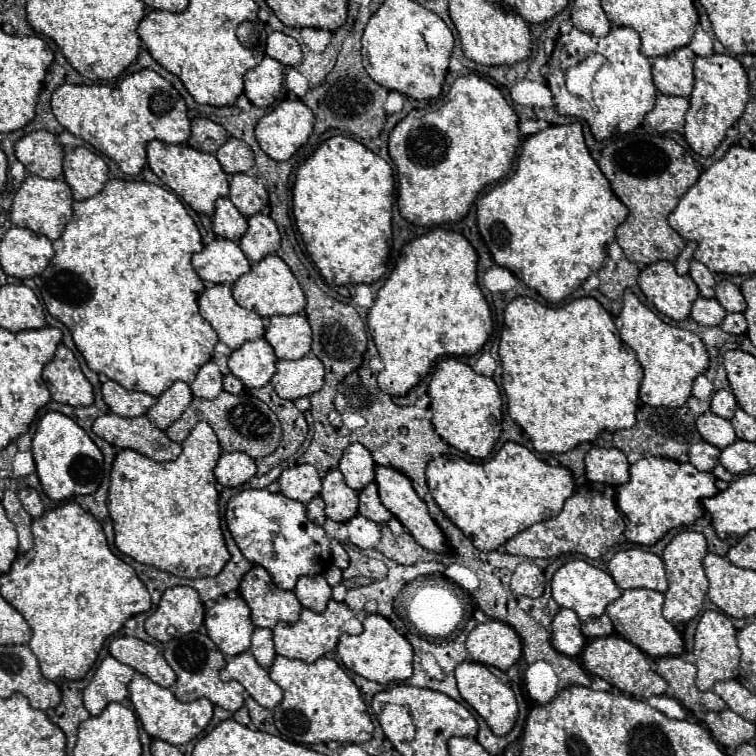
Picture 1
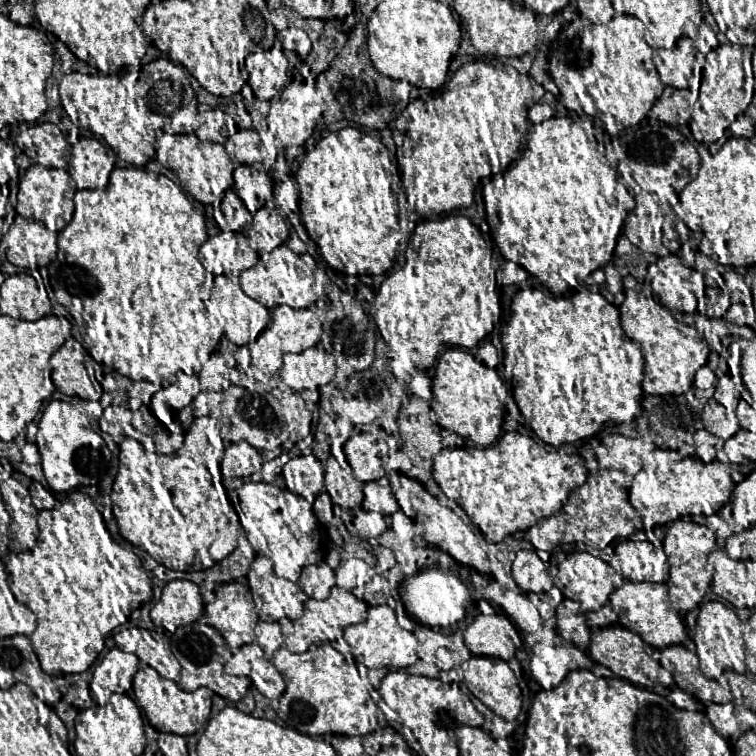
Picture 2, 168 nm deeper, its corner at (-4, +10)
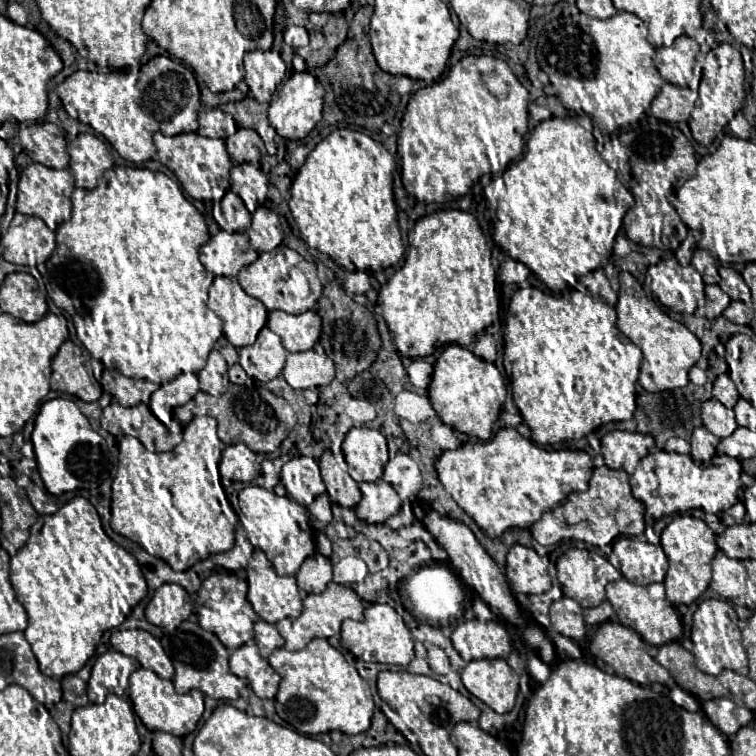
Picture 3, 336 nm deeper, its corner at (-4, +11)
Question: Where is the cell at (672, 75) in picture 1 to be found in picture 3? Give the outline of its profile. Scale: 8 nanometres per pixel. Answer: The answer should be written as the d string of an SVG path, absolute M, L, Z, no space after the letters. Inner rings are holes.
M681 36L671 46L657 48L653 62L665 82L675 86L689 86L693 68L697 64L697 54L699 44L689 36Z

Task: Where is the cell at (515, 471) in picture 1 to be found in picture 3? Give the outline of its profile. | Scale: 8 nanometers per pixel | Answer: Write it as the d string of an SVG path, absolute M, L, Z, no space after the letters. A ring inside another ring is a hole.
M501 428L487 442L466 442L457 450L445 450L437 460L437 474L443 488L453 496L453 500L475 520L475 524L489 536L501 536L507 528L529 528L545 512L561 504L571 492L585 492L593 472L593 460L581 450L545 450L523 438L515 428Z

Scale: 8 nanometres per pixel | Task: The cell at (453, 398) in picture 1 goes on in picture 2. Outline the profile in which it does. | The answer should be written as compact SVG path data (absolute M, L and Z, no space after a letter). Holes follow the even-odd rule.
M451 347L439 357L433 379L433 409L437 413L437 425L455 431L461 437L469 437L481 447L489 447L499 439L499 423L503 427L508 392L507 385L499 379L495 369L483 365L469 351Z

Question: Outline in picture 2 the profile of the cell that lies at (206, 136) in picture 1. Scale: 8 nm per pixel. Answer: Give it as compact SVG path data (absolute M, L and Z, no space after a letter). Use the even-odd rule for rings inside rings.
M207 109L203 113L203 125L195 131L201 141L225 143L231 135L237 133L237 125L231 115L223 113L221 109Z

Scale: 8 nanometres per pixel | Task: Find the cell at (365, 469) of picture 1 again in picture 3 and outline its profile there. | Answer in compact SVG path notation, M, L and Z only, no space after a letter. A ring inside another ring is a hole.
M367 426L351 428L343 440L343 454L349 464L349 476L355 482L375 482L387 462L385 436Z

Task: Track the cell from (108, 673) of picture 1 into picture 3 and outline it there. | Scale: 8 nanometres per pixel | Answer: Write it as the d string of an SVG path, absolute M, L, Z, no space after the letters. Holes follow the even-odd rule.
M107 650L97 656L91 678L87 682L87 696L93 704L103 704L107 694L125 696L129 688L129 676L137 668L137 662L117 650Z

